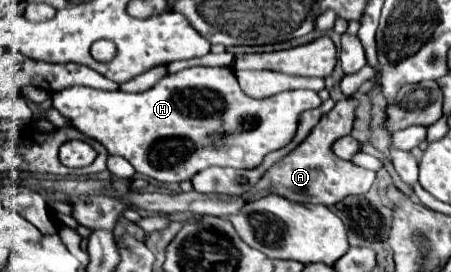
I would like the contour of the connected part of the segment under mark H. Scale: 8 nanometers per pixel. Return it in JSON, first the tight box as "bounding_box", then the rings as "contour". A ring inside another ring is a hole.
{"bounding_box":[52,66,322,182],"contour":[[[198,66],[198,68],[180,70],[176,74],[168,74],[156,86],[140,94],[126,94],[122,90],[104,92],[86,86],[82,88],[74,86],[62,92],[54,92],[52,104],[84,136],[98,140],[108,150],[108,156],[126,158],[138,174],[154,178],[158,182],[182,182],[182,180],[190,180],[194,174],[210,166],[256,168],[268,152],[280,150],[292,140],[300,114],[308,108],[320,106],[322,100],[312,90],[280,92],[264,100],[254,100],[240,90],[232,68]]]}

